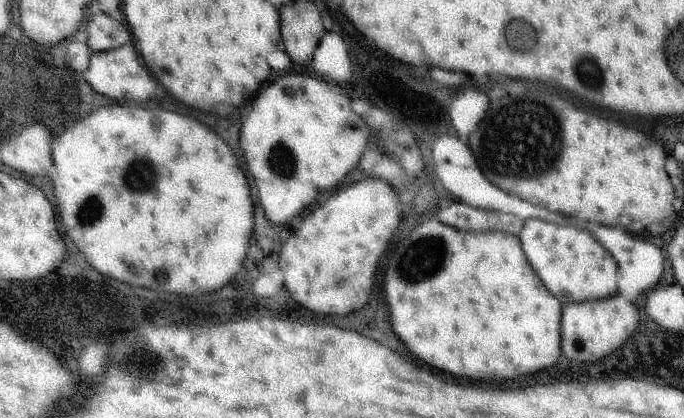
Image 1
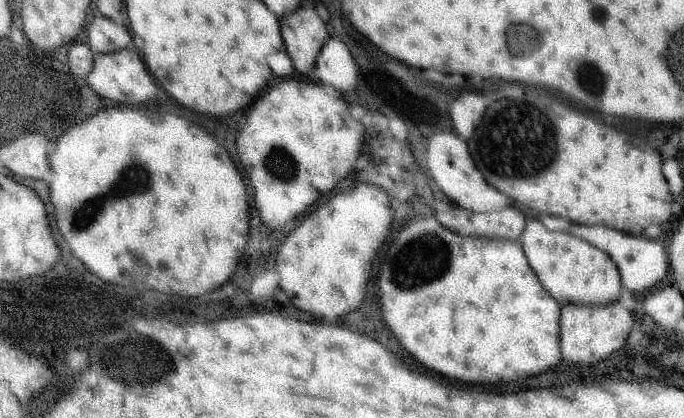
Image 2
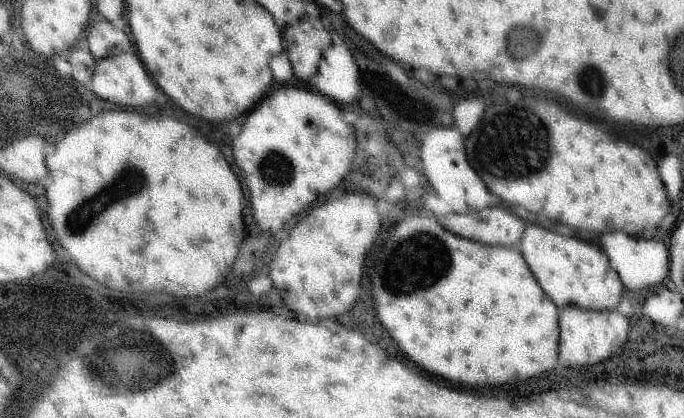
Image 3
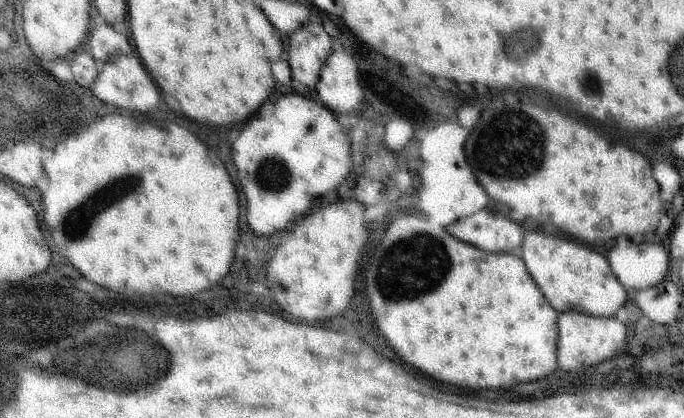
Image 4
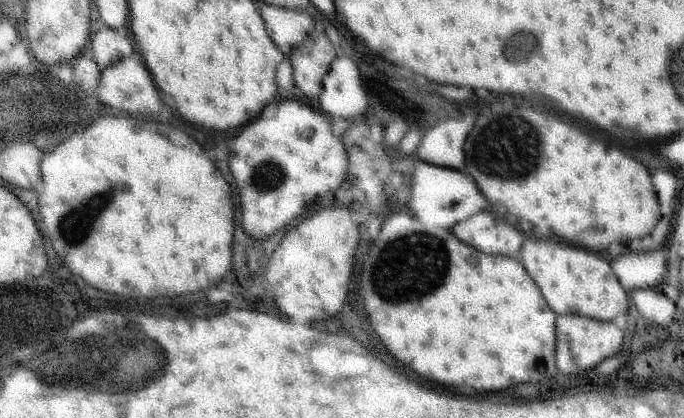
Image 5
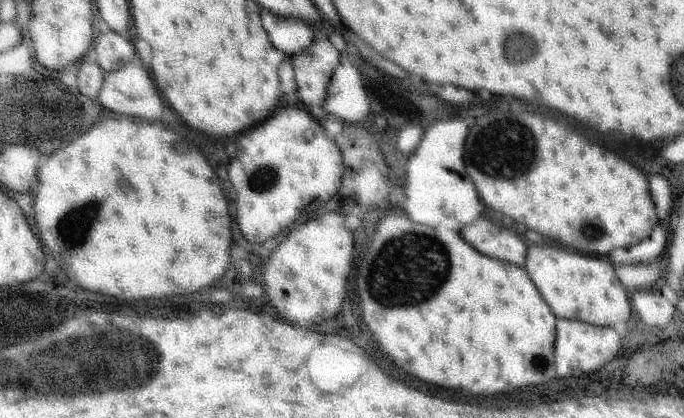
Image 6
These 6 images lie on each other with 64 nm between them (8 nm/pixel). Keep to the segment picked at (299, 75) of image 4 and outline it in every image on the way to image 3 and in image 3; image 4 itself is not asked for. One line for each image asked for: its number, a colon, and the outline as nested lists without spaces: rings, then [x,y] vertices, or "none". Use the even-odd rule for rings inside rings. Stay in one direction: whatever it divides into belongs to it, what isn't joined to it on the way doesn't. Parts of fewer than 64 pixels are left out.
3: [[[309,16],[285,28],[283,36],[285,36],[285,50],[289,54],[289,62],[295,78],[309,82],[317,72],[317,64],[323,52],[331,46],[333,40],[329,38],[327,30],[323,30],[319,20]]]

